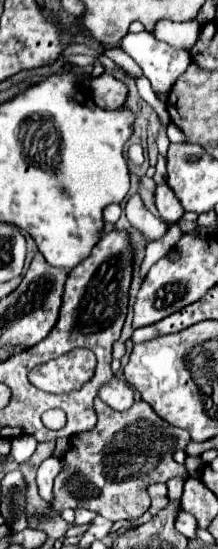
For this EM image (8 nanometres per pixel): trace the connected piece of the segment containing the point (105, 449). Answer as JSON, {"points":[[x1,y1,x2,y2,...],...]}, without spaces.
{"points":[[96,398,94,408,98,424,92,430,70,438,74,450,64,456,66,468,54,480,54,500,48,508,56,510,56,514,66,508,84,508,112,522,140,518,150,508,150,496,146,492,148,484,168,482,176,476,176,470,180,470,182,478,188,476,186,466,174,462,172,454,190,442,190,434,166,424,142,400,134,402,132,408,118,412]]}

